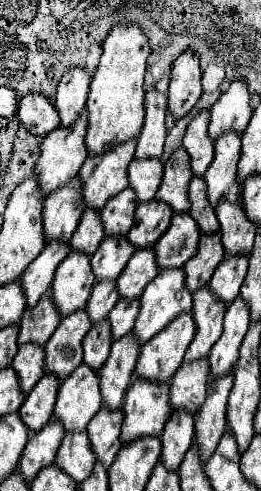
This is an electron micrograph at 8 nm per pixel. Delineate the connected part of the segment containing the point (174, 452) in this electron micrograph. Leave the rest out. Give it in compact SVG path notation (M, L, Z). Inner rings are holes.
M184 410L172 412L160 440L162 440L160 462L162 466L166 466L166 470L176 472L194 440L194 416Z

